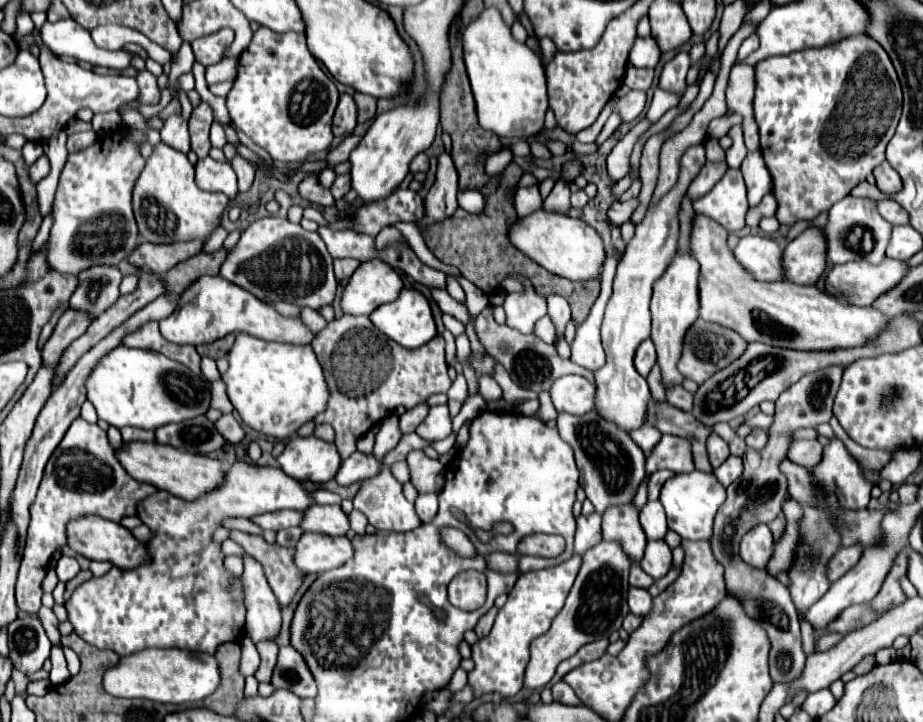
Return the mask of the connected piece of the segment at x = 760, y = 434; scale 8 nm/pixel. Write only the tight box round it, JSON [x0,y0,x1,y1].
[745,430,767,450]

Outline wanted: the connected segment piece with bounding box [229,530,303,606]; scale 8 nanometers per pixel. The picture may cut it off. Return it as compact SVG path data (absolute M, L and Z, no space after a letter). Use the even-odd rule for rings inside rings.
M231 530L229 538L263 566L267 582L279 604L287 604L303 582L303 572L293 566L293 548L267 544L261 534L247 534L239 530Z

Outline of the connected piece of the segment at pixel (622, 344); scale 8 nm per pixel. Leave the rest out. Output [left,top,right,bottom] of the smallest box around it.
[595,142,705,430]

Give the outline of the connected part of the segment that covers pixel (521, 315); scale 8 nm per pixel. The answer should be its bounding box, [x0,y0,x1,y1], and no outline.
[503,272,547,334]

